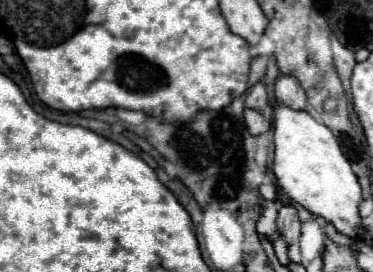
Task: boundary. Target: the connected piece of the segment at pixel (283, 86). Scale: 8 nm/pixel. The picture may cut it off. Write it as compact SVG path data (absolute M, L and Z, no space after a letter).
M285 73L279 75L279 79L275 83L275 95L277 95L279 103L289 105L291 109L305 109L307 107L305 91L293 75L285 75Z

